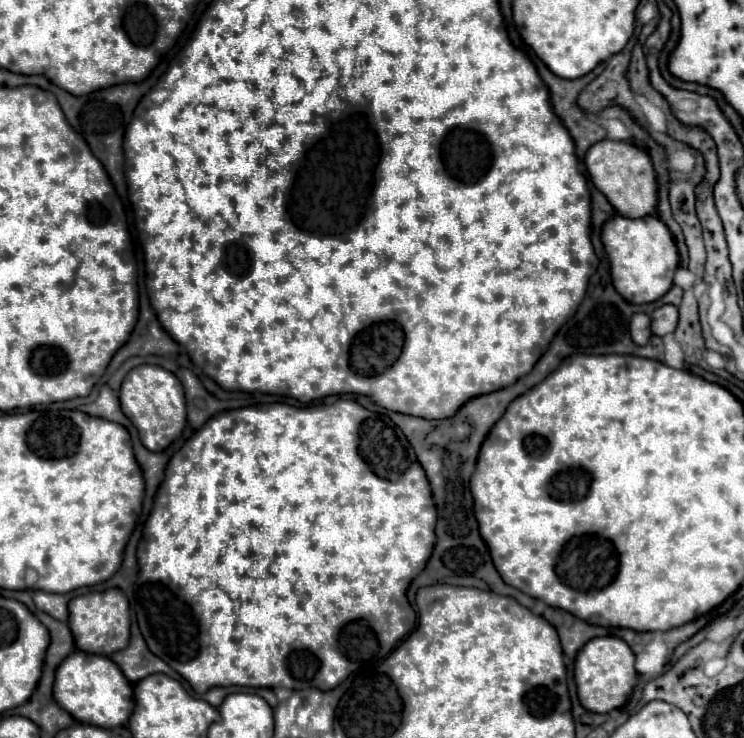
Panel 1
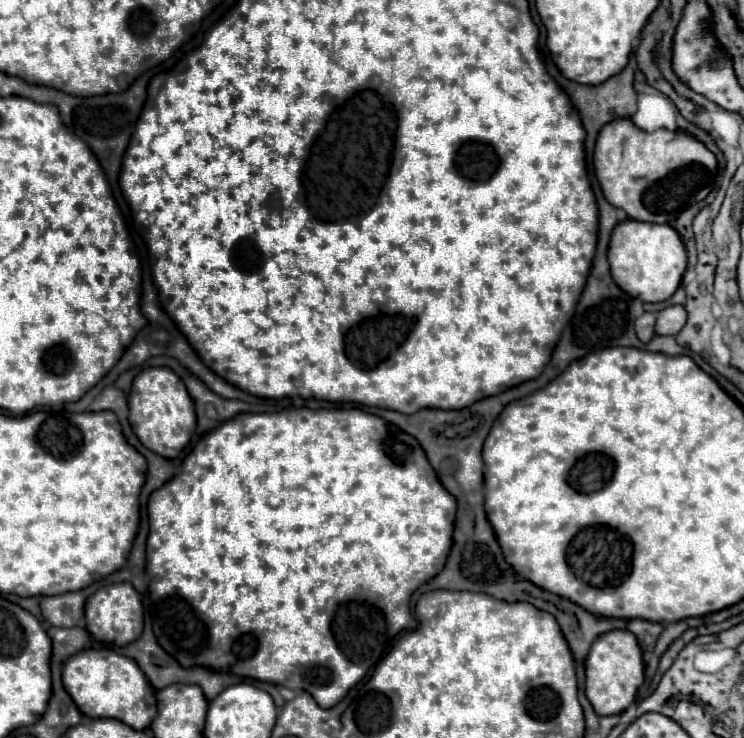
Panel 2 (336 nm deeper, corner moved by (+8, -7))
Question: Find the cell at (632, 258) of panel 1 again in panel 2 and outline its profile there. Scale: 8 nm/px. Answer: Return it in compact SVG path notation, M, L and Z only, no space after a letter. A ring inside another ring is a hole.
M628 219L614 227L608 247L608 263L610 275L622 291L648 303L660 303L670 299L680 287L688 257L686 247L674 227Z

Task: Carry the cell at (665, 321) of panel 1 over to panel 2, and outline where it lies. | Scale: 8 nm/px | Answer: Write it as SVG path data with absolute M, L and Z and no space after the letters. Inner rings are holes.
M670 305L658 313L656 333L658 335L676 335L686 325L686 309L684 305Z

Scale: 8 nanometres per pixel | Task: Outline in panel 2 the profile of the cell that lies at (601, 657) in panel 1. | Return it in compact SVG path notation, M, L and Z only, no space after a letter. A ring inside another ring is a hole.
M614 629L600 635L586 657L586 697L598 715L622 713L644 683L644 659L636 637L628 629Z

